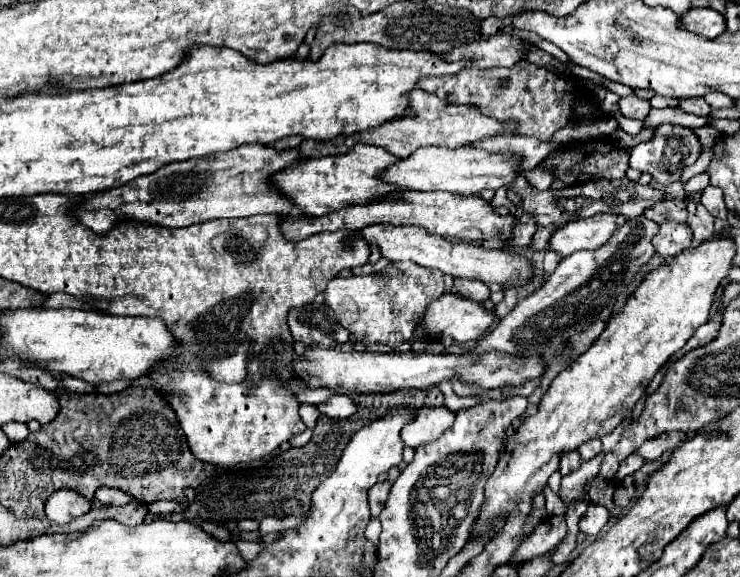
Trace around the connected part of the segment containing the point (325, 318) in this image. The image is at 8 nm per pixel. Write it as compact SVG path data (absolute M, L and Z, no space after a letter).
M321 298L291 310L287 314L287 324L293 334L295 354L301 354L301 350L307 346L339 348L349 340L349 332L335 322L331 310L323 304Z

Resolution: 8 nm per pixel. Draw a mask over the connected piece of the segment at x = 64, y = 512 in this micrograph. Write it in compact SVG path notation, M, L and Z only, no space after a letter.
M57 490L45 502L45 514L51 522L63 526L91 510L91 502L75 490Z

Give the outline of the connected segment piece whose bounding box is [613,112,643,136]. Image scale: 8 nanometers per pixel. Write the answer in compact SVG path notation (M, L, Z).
M615 112L613 116L619 122L620 128L632 136L637 135L643 128L643 121L641 120L625 118L619 112Z

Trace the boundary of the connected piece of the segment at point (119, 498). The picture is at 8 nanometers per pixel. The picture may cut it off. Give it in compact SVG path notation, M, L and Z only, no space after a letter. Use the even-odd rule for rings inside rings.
M97 488L95 498L103 504L103 506L125 506L133 500L133 496L129 496L127 492L115 490L115 488Z

